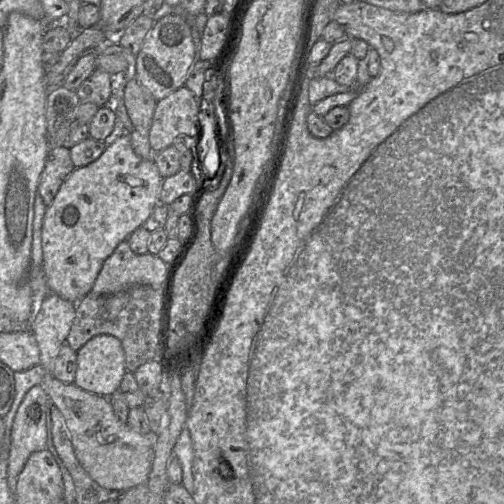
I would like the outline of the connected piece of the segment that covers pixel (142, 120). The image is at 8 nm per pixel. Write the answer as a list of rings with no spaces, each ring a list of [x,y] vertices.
[[[134,75],[127,76],[125,81],[124,103],[134,129],[149,133],[157,100]]]

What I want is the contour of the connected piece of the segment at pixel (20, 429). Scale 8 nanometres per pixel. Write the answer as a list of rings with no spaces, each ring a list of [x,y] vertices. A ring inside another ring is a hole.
[[[35,385],[18,407],[11,429],[7,467],[7,483],[14,495],[18,476],[30,455],[47,449],[46,411],[51,403],[43,388]]]

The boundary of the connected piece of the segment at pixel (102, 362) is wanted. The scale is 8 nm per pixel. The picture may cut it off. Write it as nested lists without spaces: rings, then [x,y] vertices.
[[[96,335],[77,351],[74,383],[89,393],[111,396],[126,372],[125,352],[115,336]]]

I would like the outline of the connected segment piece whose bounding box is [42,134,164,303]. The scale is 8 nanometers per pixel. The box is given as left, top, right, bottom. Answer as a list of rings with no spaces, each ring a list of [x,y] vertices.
[[[123,134],[94,162],[75,168],[64,180],[52,204],[46,208],[42,225],[42,268],[51,293],[77,303],[92,289],[105,260],[133,231],[143,226],[154,208],[160,203],[164,178],[153,160],[135,153],[131,134]]]

